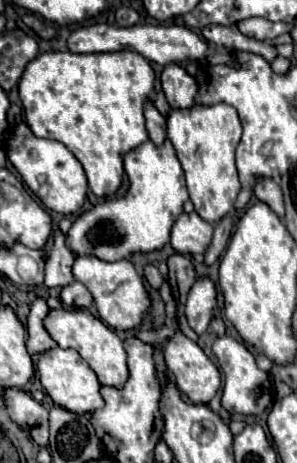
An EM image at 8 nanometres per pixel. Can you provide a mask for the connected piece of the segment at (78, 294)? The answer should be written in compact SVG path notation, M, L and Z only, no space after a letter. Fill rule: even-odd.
M73 281L73 283L69 283L67 287L63 287L61 293L59 293L59 297L61 297L63 305L67 305L67 307L71 307L71 309L87 309L87 307L93 303L91 293L89 293L87 287L85 287L83 283L79 283L79 281Z

